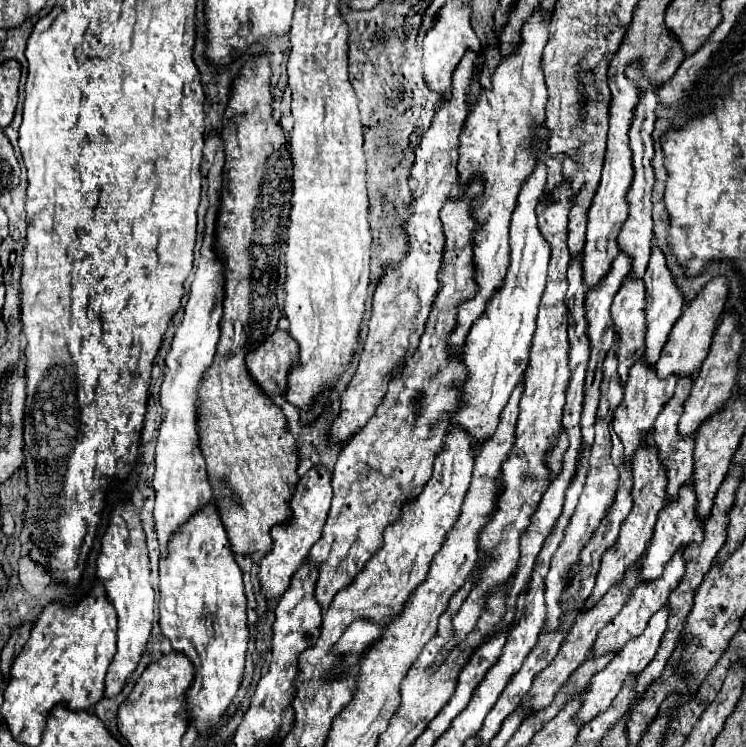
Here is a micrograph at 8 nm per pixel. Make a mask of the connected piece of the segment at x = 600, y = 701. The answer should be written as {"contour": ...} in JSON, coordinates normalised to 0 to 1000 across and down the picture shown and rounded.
{"contour":[[[894,809],[889,817],[878,819],[878,822],[873,825],[865,846],[862,846],[859,851],[849,854],[846,859],[840,859],[840,862],[832,867],[830,878],[824,878],[806,900],[800,900],[800,902],[792,908],[792,916],[790,916],[790,921],[784,924],[784,932],[782,932],[782,945],[779,945],[779,950],[776,950],[776,964],[779,964],[782,969],[790,967],[792,961],[798,961],[803,953],[814,950],[816,940],[830,929],[830,924],[835,921],[835,913],[838,913],[838,908],[840,908],[843,902],[857,902],[857,900],[875,884],[875,878],[878,878],[878,873],[881,873],[881,867],[883,867],[886,851],[889,851],[891,841],[894,841],[897,817],[899,817],[899,814],[897,814],[897,809]]]}

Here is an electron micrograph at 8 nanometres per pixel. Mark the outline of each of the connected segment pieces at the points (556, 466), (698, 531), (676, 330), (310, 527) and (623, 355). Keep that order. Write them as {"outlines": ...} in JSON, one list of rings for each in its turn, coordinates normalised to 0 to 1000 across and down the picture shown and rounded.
{"outlines":[[[[752,573],[744,584],[744,597],[733,602],[733,627],[739,627],[739,643],[744,643],[749,637],[749,629],[755,627],[755,608],[760,605],[760,597],[760,578]]],[[[921,645],[921,651],[916,651],[916,656],[910,656],[910,667],[905,667],[905,672],[894,672],[894,677],[883,685],[883,693],[878,701],[878,715],[867,731],[867,739],[865,739],[857,779],[870,779],[870,776],[883,774],[889,766],[889,758],[897,752],[897,747],[913,731],[918,731],[924,726],[940,726],[942,723],[942,696],[937,693],[932,680],[934,680],[932,653],[929,653],[929,645]]],[[[958,369],[956,375],[950,375],[942,383],[942,388],[934,394],[934,399],[929,399],[918,410],[916,420],[910,423],[910,428],[899,439],[899,447],[894,452],[894,461],[889,463],[889,474],[886,474],[883,485],[878,487],[878,495],[881,495],[883,506],[897,506],[899,501],[905,501],[905,503],[932,503],[937,498],[940,485],[945,482],[945,477],[950,471],[956,444],[961,439],[961,428],[966,426],[966,420],[972,415],[975,394],[977,394],[975,372]]],[[[422,624],[417,627],[401,645],[395,653],[395,661],[387,672],[390,677],[390,693],[379,701],[371,701],[363,707],[363,720],[366,720],[366,734],[361,736],[361,742],[347,752],[347,766],[345,774],[350,779],[350,795],[358,803],[371,803],[390,782],[390,771],[395,768],[395,763],[409,752],[417,731],[430,720],[430,710],[441,685],[441,675],[444,675],[444,640],[441,632],[433,624]]],[[[846,367],[835,375],[835,383],[830,386],[819,420],[824,431],[824,442],[830,447],[830,501],[832,509],[840,509],[843,493],[851,487],[851,482],[862,479],[862,447],[867,447],[867,431],[862,420],[865,402],[865,383],[859,372],[846,372]]]]}

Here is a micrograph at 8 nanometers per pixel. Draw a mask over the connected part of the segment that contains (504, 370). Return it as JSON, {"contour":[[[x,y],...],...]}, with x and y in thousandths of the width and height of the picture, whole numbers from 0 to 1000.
{"contour":[[[720,214],[717,228],[706,238],[706,244],[698,249],[693,278],[688,281],[688,292],[685,292],[685,351],[682,351],[680,367],[674,372],[674,380],[658,396],[658,402],[653,402],[653,412],[650,412],[647,423],[634,431],[634,436],[626,447],[621,482],[623,482],[623,490],[629,495],[629,506],[621,517],[621,533],[615,538],[613,552],[605,560],[605,570],[615,570],[634,584],[634,589],[639,592],[637,605],[639,605],[642,594],[650,592],[653,586],[658,586],[658,581],[664,578],[664,573],[669,568],[672,549],[677,546],[693,511],[701,509],[701,495],[706,495],[706,474],[712,466],[712,452],[717,447],[717,426],[720,426],[720,412],[723,412],[725,396],[731,391],[731,369],[733,369],[733,353],[736,353],[736,329],[733,329],[733,321],[728,319],[728,313],[723,311],[720,292],[717,292],[717,276],[720,276],[723,265],[731,260],[731,244],[733,244],[733,230],[728,228],[728,222],[723,222],[723,214]]]}

